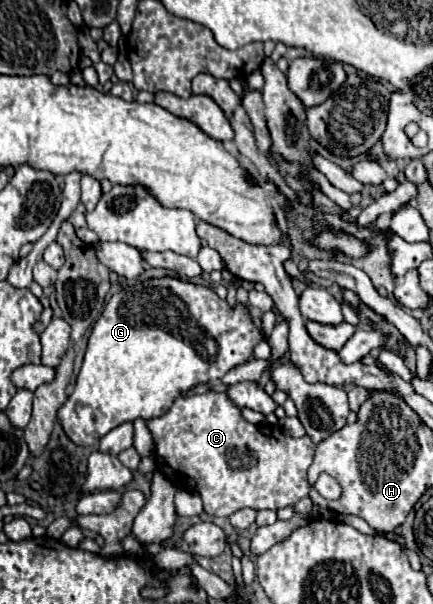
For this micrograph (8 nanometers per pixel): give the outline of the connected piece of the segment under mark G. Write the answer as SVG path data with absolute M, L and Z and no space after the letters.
M164 276L142 280L110 298L102 316L92 328L84 364L74 392L58 410L58 420L66 436L78 446L94 446L112 428L134 422L136 418L152 420L170 410L176 398L184 396L198 384L218 382L228 370L254 360L254 348L260 344L260 330L254 326L244 304L228 306L212 288L188 280Z

